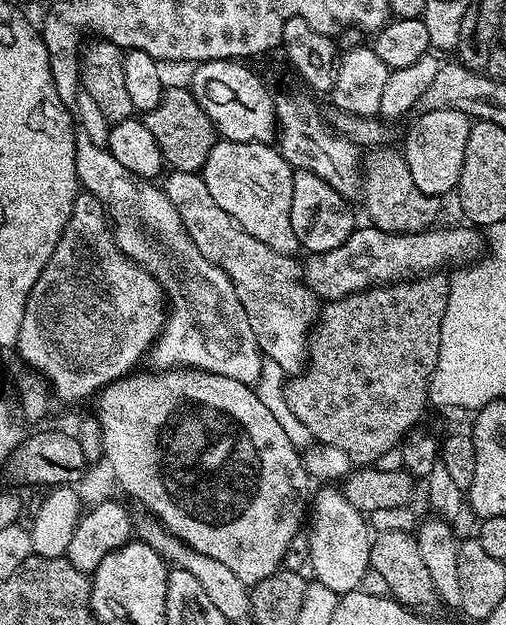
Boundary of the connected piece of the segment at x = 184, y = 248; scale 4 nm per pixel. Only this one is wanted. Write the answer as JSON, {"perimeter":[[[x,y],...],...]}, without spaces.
{"perimeter":[[[79,133],[74,139],[76,144],[76,176],[78,177],[78,185],[85,193],[96,196],[96,200],[100,200],[103,211],[108,215],[109,221],[112,223],[112,229],[114,231],[114,242],[120,249],[128,255],[128,257],[135,262],[138,266],[146,270],[152,277],[158,281],[166,295],[168,303],[168,313],[165,322],[162,323],[162,332],[154,339],[149,351],[148,362],[150,358],[151,367],[158,370],[173,370],[175,368],[189,368],[192,370],[207,370],[213,374],[219,374],[220,376],[228,376],[232,380],[240,380],[247,384],[257,383],[258,377],[261,375],[262,363],[264,361],[264,355],[258,348],[258,341],[256,336],[252,332],[252,324],[248,324],[248,316],[244,316],[244,308],[240,304],[240,300],[236,296],[236,288],[232,288],[232,280],[228,277],[224,271],[220,268],[216,268],[216,264],[212,264],[208,260],[204,260],[204,256],[200,256],[200,248],[196,248],[196,244],[192,244],[192,240],[188,236],[188,232],[184,228],[184,224],[180,220],[180,216],[176,212],[174,205],[168,200],[165,189],[154,187],[155,183],[150,180],[138,180],[136,181],[133,174],[128,172],[128,168],[124,168],[124,164],[120,164],[120,160],[116,160],[110,155],[110,151],[92,144],[91,140],[88,140],[88,136],[83,133]]]}

